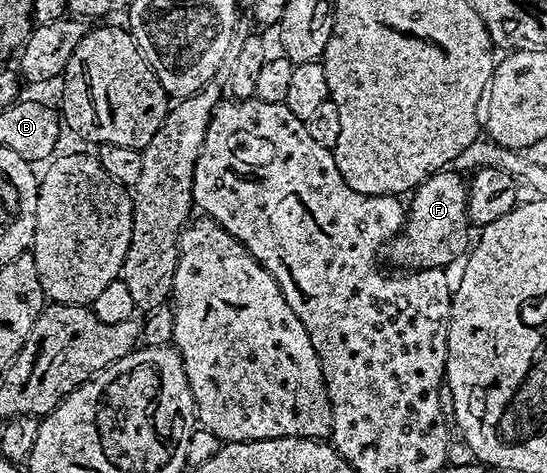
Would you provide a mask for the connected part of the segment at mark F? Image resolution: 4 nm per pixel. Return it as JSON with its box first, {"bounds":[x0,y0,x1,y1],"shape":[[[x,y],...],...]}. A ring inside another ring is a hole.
{"bounds":[388,167,468,268],"shape":[[[444,167],[438,173],[419,182],[408,204],[404,227],[388,248],[390,259],[397,265],[414,268],[444,268],[459,249],[467,233],[468,182],[454,173],[454,168]]]}

